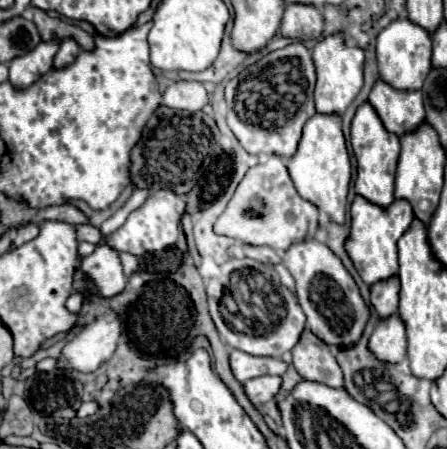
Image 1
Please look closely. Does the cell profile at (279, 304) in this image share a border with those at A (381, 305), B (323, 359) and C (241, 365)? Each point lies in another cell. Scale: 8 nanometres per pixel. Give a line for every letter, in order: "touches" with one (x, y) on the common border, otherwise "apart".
A: apart
B: touches (297, 341)
C: touches (260, 356)

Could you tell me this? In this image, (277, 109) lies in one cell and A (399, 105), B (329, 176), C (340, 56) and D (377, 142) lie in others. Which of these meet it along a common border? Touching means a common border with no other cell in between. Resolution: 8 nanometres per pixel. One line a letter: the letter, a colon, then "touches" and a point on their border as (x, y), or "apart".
A: apart
B: touches (301, 135)
C: touches (315, 81)
D: apart

